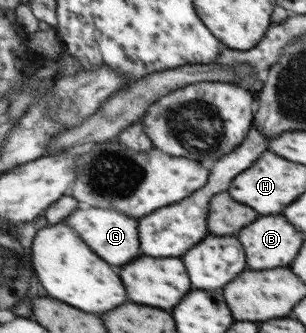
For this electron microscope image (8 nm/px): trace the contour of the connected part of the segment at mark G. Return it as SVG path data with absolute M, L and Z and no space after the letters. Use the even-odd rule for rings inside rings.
M80 206L63 223L76 229L89 244L90 249L93 249L94 253L106 257L106 261L110 261L110 265L124 265L140 253L140 249L138 249L140 243L138 243L136 219L130 219L128 215L122 215L120 211Z

